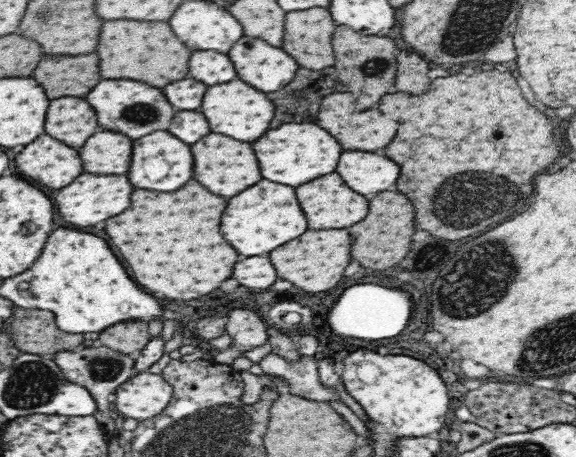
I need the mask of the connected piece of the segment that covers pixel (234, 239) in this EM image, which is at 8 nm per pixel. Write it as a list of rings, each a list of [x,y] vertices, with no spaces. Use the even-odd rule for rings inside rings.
[[[261,180],[249,190],[229,198],[221,218],[221,232],[225,240],[243,256],[265,256],[277,246],[301,236],[305,230],[307,218],[297,202],[295,188],[269,180]]]

